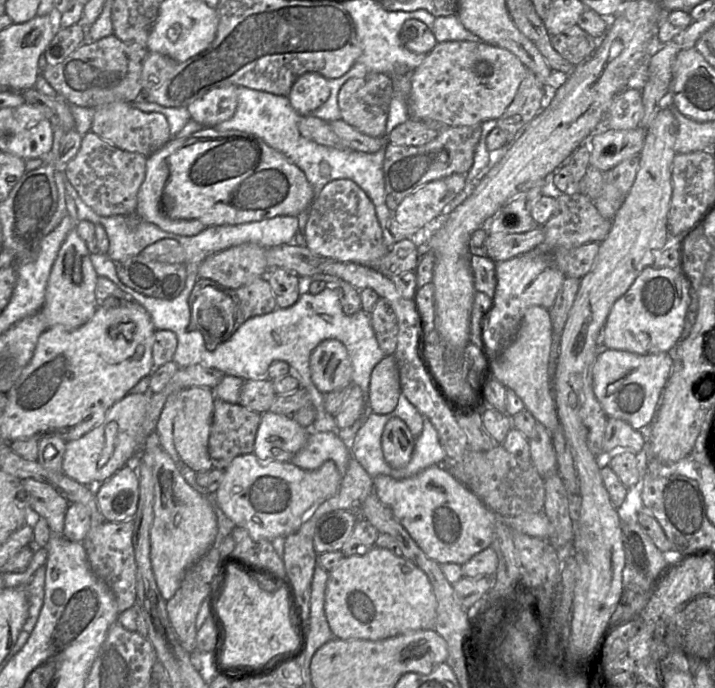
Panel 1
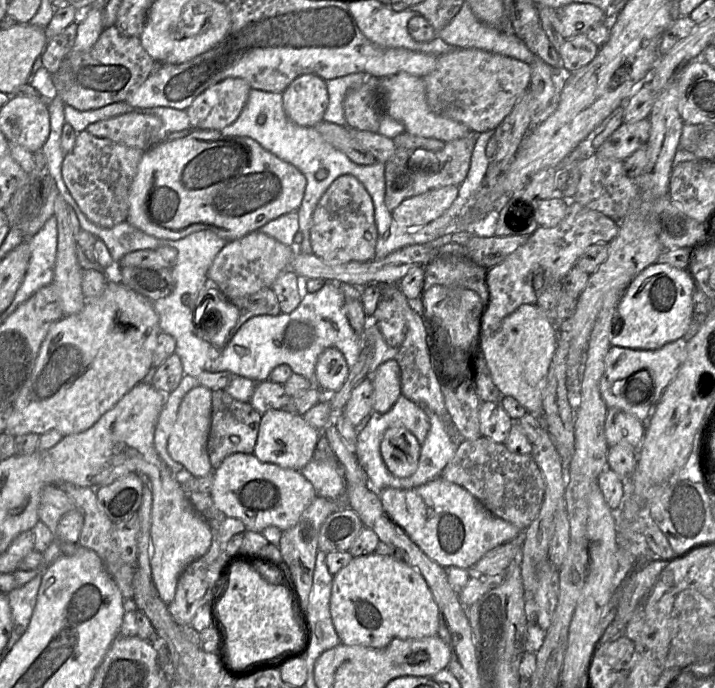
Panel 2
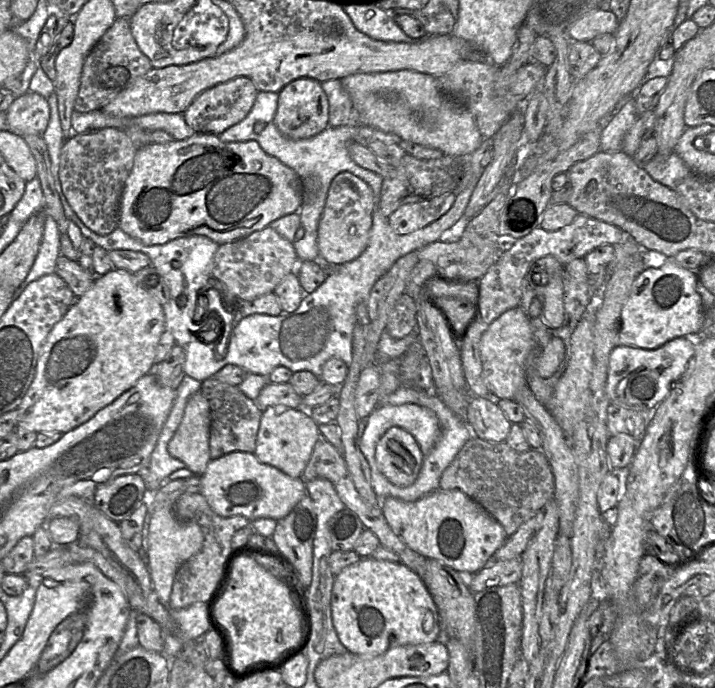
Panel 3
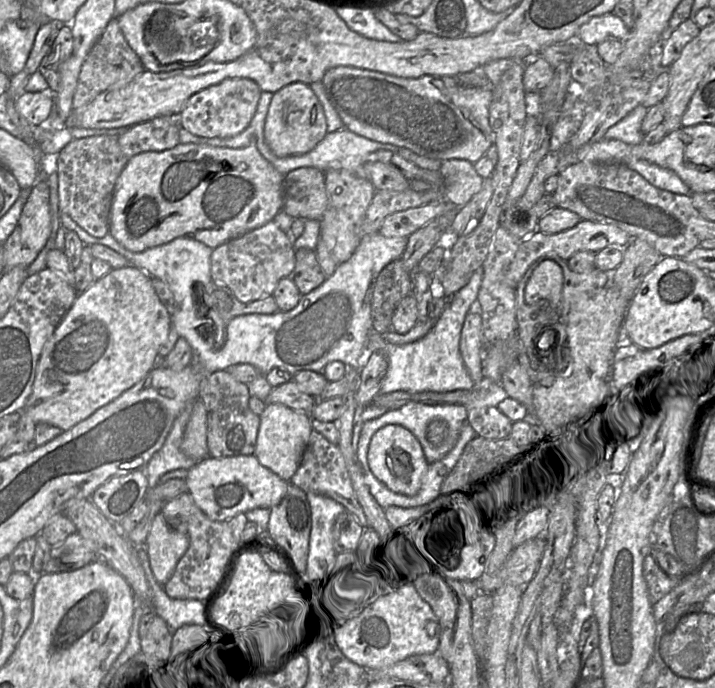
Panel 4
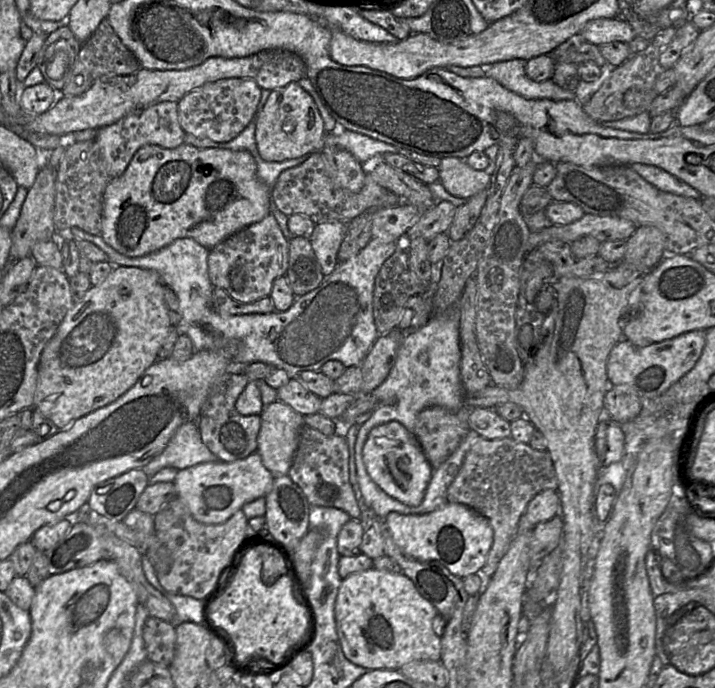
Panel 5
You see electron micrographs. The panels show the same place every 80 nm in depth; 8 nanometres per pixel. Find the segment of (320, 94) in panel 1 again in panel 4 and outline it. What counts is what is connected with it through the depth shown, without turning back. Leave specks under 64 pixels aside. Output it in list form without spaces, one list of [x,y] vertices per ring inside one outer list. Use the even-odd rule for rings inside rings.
[[[291,83],[273,93],[265,120],[264,138],[277,157],[305,154],[312,150],[326,133],[327,122],[323,108],[308,84]]]

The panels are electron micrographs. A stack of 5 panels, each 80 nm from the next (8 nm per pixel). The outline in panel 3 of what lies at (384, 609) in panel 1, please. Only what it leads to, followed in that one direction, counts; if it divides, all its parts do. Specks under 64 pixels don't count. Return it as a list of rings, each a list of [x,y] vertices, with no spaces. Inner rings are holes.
[[[360,558],[334,579],[332,623],[341,644],[352,654],[377,656],[391,646],[436,642],[440,618],[419,575],[401,562]]]

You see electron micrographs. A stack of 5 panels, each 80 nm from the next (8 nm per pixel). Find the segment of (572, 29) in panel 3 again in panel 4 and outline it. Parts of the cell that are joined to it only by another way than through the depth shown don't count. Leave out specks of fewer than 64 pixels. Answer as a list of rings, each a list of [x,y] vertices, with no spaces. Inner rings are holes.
[[[608,13],[591,18],[577,32],[580,40],[589,46],[596,46],[609,38],[624,41],[629,35],[629,29],[614,13]]]

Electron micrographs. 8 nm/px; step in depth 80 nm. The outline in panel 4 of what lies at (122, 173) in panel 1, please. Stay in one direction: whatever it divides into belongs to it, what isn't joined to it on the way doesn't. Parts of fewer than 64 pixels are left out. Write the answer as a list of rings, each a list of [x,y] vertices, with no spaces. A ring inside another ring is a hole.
[[[117,135],[73,138],[57,154],[59,212],[69,215],[94,237],[107,235],[115,185],[128,161],[120,148]]]

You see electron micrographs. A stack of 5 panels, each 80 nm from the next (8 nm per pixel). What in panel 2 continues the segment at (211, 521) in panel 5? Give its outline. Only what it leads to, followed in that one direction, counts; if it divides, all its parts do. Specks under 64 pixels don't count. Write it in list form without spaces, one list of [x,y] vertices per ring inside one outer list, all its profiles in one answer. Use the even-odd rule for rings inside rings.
[[[234,453],[213,471],[210,496],[226,516],[241,520],[246,530],[261,533],[269,526],[285,531],[293,527],[317,497],[313,485],[300,471],[262,463],[254,454]]]

